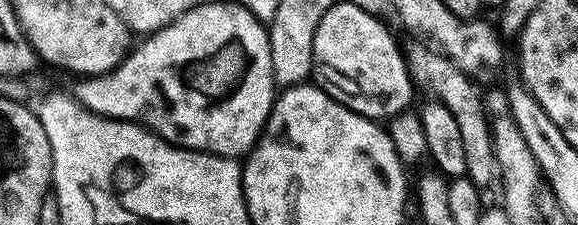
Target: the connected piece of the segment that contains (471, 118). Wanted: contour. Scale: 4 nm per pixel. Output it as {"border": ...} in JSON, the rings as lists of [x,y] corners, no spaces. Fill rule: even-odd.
{"border":[[[415,39],[411,46],[406,46],[405,58],[411,80],[420,94],[440,101],[449,111],[453,111],[453,119],[461,130],[461,140],[465,147],[465,167],[467,178],[480,187],[496,184],[497,166],[495,163],[495,142],[491,139],[491,121],[483,110],[483,97],[474,85],[472,78],[462,73],[447,56],[430,44]],[[423,44],[423,45],[422,45]]]}

